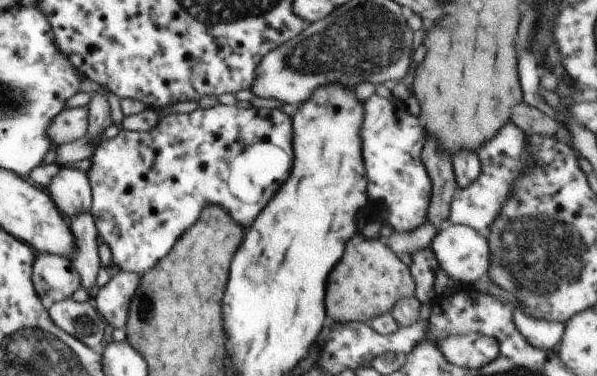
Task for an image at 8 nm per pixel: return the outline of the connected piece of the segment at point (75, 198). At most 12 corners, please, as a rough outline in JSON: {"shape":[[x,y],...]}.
{"shape":[[62,166],[45,188],[65,218],[90,213],[83,171]]}

